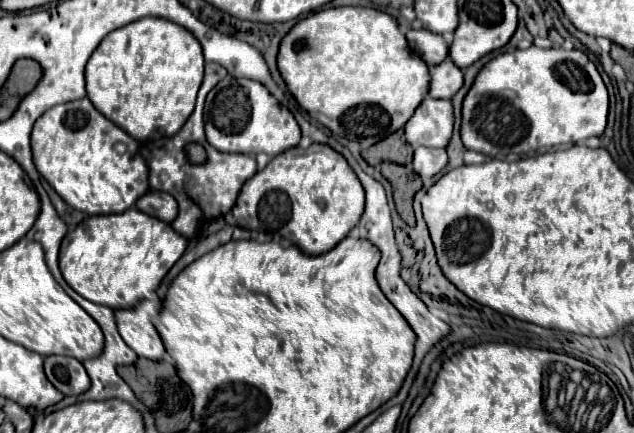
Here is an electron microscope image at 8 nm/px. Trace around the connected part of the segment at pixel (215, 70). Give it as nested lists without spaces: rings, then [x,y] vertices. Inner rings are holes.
[[[205,63],[204,78],[197,95],[197,105],[195,111],[191,113],[191,117],[185,121],[185,125],[179,129],[179,133],[175,133],[173,137],[157,137],[157,139],[149,139],[145,143],[141,143],[141,157],[145,159],[147,167],[149,167],[149,175],[151,177],[163,177],[163,179],[149,179],[149,189],[155,191],[165,191],[171,193],[177,203],[179,203],[179,215],[173,219],[171,227],[183,235],[189,243],[197,242],[196,230],[190,230],[190,225],[197,225],[201,219],[217,219],[223,217],[225,213],[231,211],[231,207],[235,205],[235,199],[243,187],[243,183],[253,177],[257,173],[257,163],[251,155],[237,155],[237,153],[221,153],[217,149],[213,149],[207,139],[205,139],[205,131],[203,131],[203,103],[205,103],[205,95],[208,94],[219,81],[227,74],[224,67],[219,64]],[[189,143],[199,143],[203,145],[207,159],[205,163],[191,163],[187,159],[187,151],[185,147]]]

